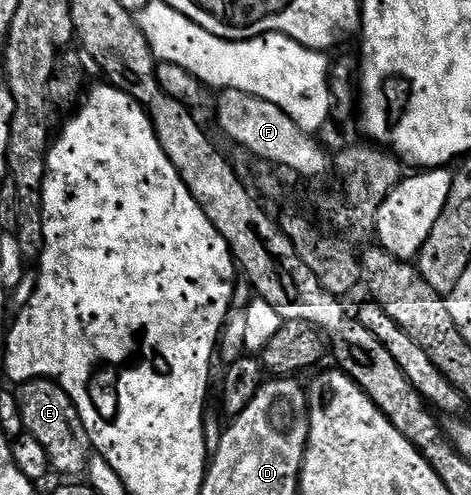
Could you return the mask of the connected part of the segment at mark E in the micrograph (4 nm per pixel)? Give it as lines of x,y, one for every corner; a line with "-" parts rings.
45,377
28,379
18,386
17,396
23,428
30,437
43,444
51,460
52,470
56,474
58,472
86,474
87,464
91,462
93,456
91,440
85,431
85,423
81,423
73,399
69,399
69,395
59,383
49,381

